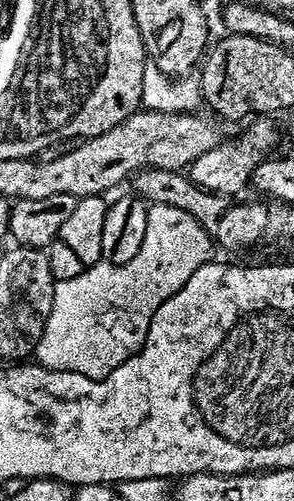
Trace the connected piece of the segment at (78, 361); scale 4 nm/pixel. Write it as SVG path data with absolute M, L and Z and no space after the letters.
M151 204L148 208L146 223L146 239L142 239L142 247L138 251L138 255L134 255L134 259L130 259L130 263L125 265L111 265L109 261L101 260L98 265L91 265L86 271L82 271L82 275L74 275L74 279L66 279L65 281L57 281L54 287L54 303L50 315L44 318L44 334L40 336L40 340L34 346L34 357L39 364L46 369L57 369L58 371L70 371L71 373L81 373L87 377L103 379L110 376L114 370L126 359L135 357L140 351L140 346L144 344L148 328L150 327L150 319L154 315L154 311L158 311L158 307L166 300L170 299L170 295L174 295L186 283L186 279L190 279L190 275L194 271L198 271L198 267L209 264L213 258L211 234L203 224L191 213L182 210L182 208L174 207L170 204Z

